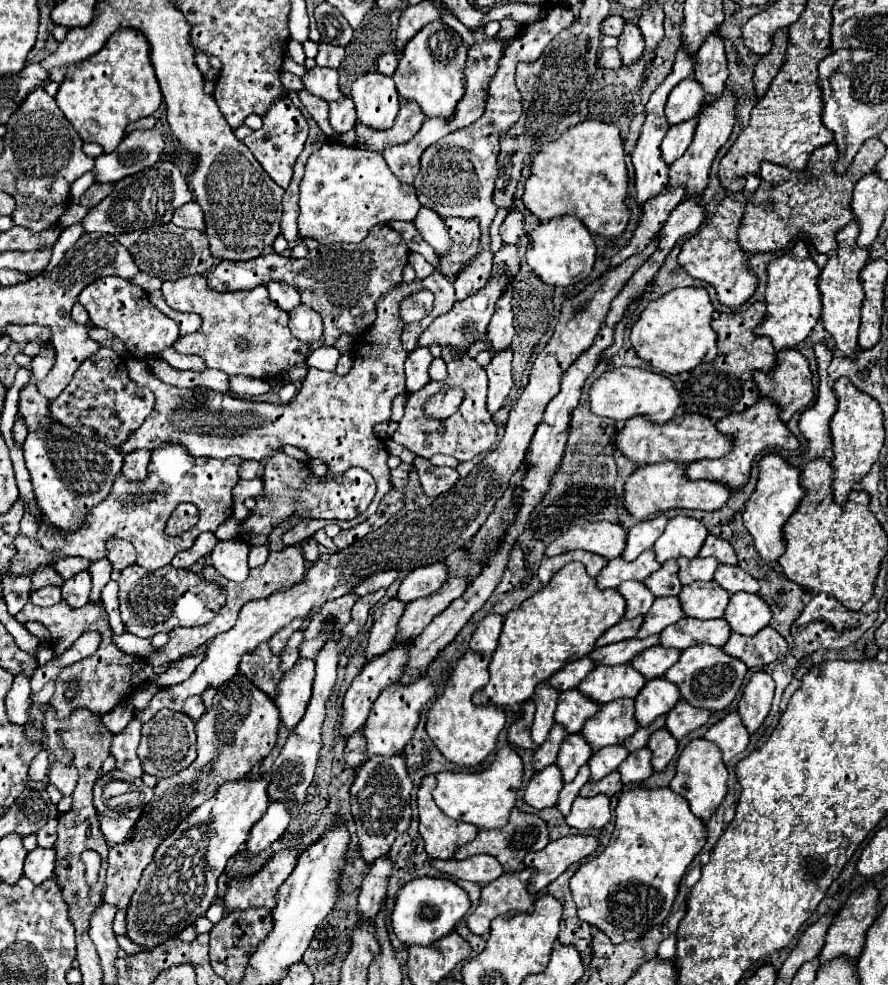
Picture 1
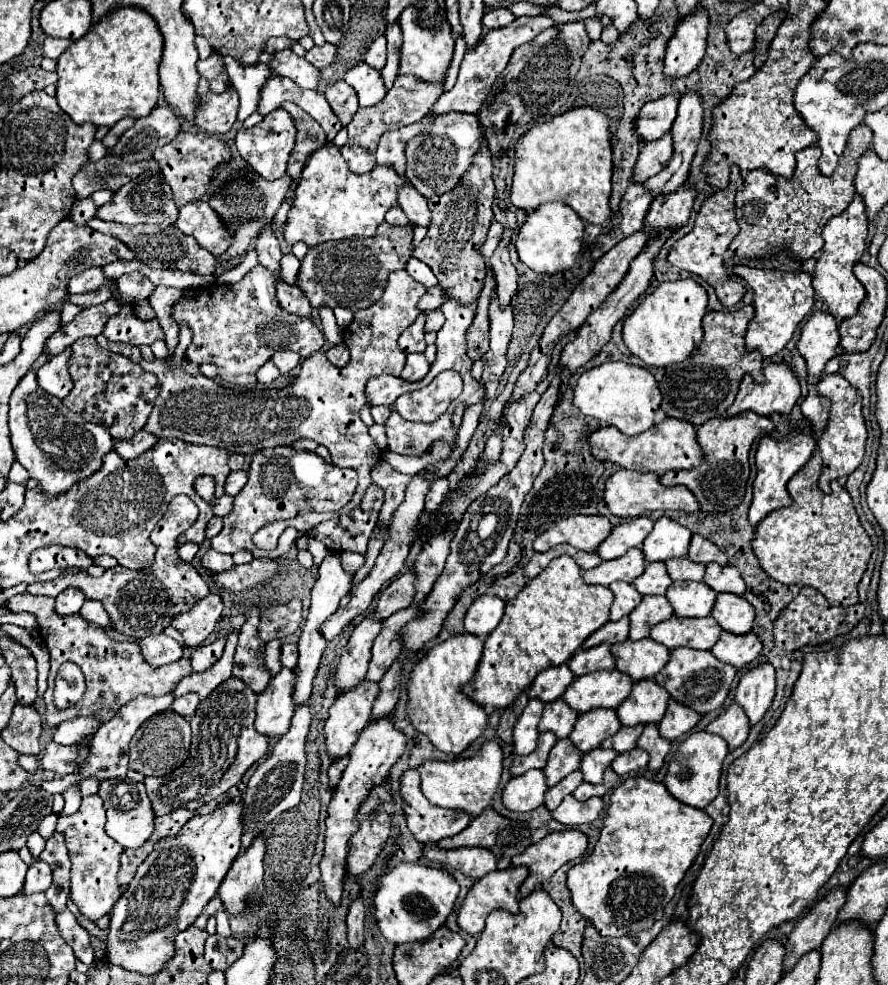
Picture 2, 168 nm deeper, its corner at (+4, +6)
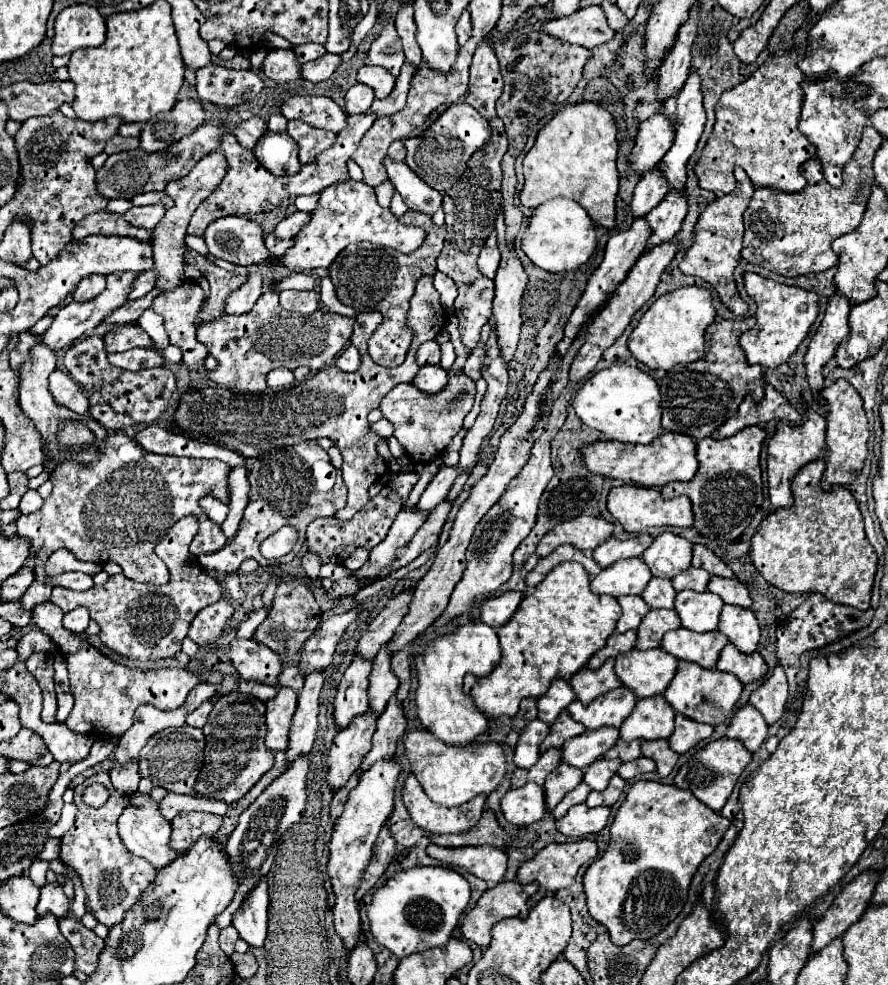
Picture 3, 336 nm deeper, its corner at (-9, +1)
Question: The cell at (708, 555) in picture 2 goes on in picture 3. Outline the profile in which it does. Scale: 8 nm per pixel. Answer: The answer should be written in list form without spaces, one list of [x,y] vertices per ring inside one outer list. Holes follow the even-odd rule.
[[[694,544],[692,548],[692,566],[694,568],[704,568],[712,576],[722,576],[722,578],[734,578],[734,572],[706,546]]]

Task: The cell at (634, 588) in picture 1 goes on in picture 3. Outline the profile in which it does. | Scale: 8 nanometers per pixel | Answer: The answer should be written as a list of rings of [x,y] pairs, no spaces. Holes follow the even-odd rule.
[[[624,596],[624,598],[618,598],[620,606],[622,606],[622,618],[618,620],[618,626],[616,626],[616,632],[624,634],[628,630],[636,630],[640,620],[648,614],[648,604],[640,598],[640,596]]]

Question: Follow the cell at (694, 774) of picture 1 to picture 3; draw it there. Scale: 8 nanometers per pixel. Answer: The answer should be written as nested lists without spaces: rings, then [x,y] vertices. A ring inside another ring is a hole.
[[[724,736],[724,738],[718,738],[714,742],[708,742],[702,750],[698,750],[692,756],[692,760],[678,770],[674,784],[678,788],[690,790],[708,808],[712,808],[714,812],[720,812],[724,808],[728,796],[732,794],[740,774],[750,764],[750,760],[752,760],[752,752],[748,752],[740,740],[732,740],[732,738]]]

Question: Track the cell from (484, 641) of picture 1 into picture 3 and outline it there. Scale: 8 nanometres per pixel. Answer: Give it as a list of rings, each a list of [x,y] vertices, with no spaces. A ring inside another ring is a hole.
[[[504,592],[494,598],[486,598],[480,602],[480,620],[494,630],[498,630],[504,622],[508,622],[514,610],[520,606],[522,594],[520,592]]]

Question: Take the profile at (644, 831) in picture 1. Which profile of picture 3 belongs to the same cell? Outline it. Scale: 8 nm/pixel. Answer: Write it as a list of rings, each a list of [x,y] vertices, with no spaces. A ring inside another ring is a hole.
[[[634,782],[610,826],[610,844],[606,852],[596,858],[584,874],[584,894],[592,918],[606,926],[616,946],[626,946],[636,938],[652,940],[680,914],[692,876],[696,874],[700,862],[716,850],[730,825],[728,818],[704,806],[688,790],[660,782]]]

